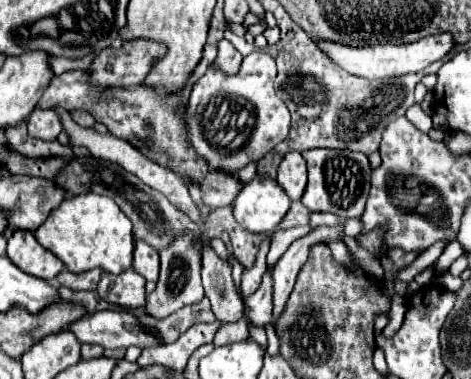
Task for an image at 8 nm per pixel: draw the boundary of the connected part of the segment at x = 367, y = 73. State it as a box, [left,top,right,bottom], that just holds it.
[313,32,455,80]

